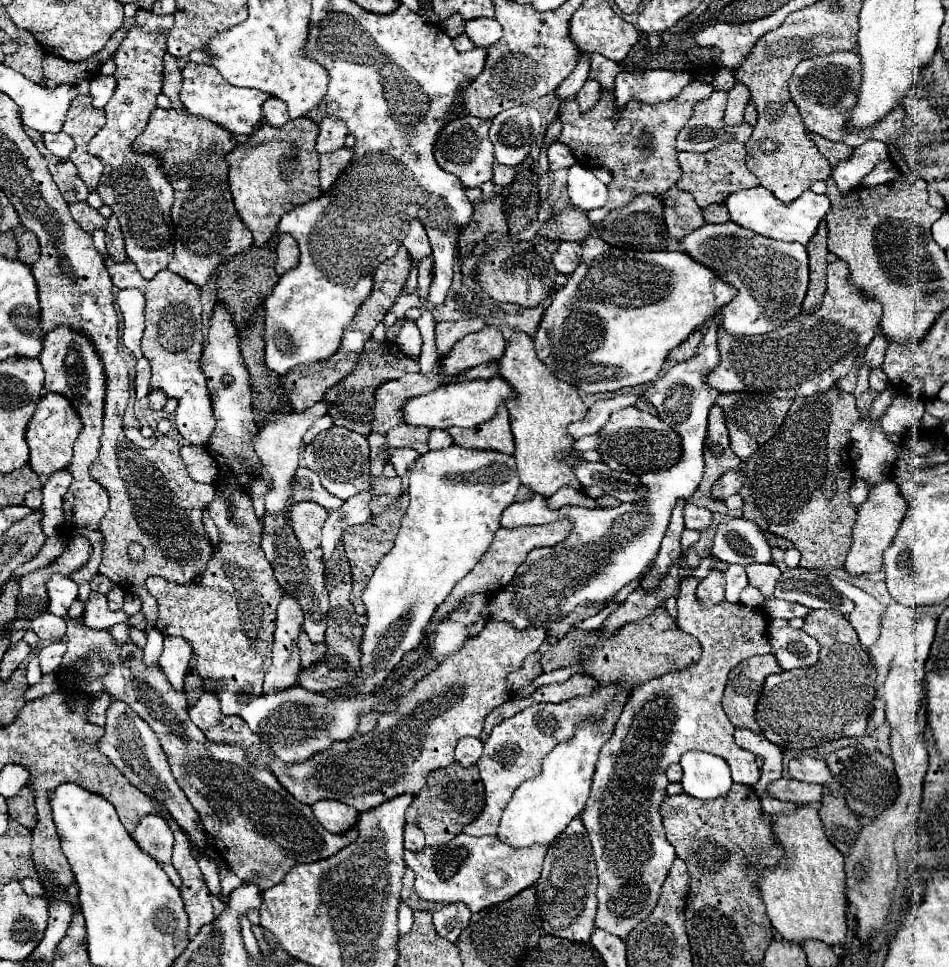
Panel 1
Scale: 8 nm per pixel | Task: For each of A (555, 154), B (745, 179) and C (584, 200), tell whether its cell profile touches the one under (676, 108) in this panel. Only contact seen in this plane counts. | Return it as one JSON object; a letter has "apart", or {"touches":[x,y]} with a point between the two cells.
{"A":{"touches":[569,148]},"B":{"touches":[680,168]},"C":{"touches":[605,204]}}

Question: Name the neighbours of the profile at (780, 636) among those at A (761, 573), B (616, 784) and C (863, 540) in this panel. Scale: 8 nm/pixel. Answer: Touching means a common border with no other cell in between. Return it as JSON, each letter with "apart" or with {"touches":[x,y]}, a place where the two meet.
{"A":"apart","B":{"touches":[767,637]},"C":"apart"}

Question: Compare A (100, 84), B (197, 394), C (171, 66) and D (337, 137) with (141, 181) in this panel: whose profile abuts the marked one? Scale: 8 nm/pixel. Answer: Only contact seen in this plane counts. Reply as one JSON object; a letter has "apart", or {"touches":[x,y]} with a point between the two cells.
{"A":{"touches":[113,92]},"B":{"touches":[141,274]},"C":{"touches":[162,71]},"D":"apart"}

